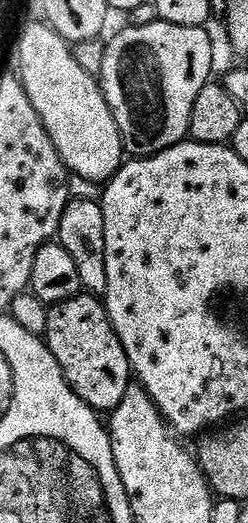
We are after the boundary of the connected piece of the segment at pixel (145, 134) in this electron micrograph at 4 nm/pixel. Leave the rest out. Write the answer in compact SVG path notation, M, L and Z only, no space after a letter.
M162 21L124 27L115 40L107 43L101 86L117 121L124 152L144 159L190 136L197 93L213 79L215 47L207 27L186 27Z

